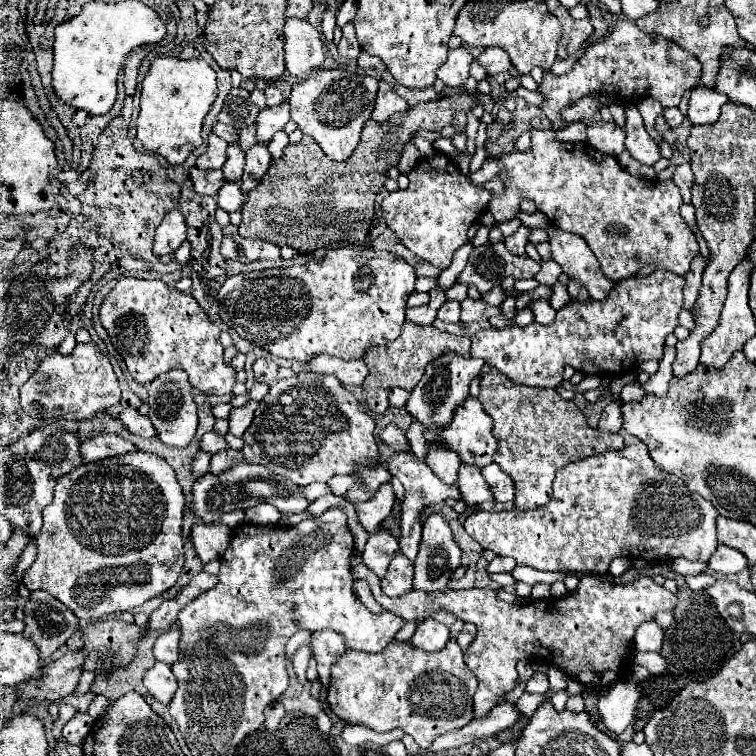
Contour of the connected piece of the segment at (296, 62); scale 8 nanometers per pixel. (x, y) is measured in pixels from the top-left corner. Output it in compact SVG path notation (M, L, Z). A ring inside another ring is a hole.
M288 18L284 28L284 58L286 58L286 70L292 76L304 76L324 62L322 42L316 28L300 18Z

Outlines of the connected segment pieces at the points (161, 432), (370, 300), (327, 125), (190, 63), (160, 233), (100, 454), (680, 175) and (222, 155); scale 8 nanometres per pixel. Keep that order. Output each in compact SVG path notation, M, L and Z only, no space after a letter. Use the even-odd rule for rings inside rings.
M170 370L166 374L160 374L148 388L148 418L152 420L158 438L168 444L168 446L178 446L184 448L192 442L196 426L198 426L198 416L196 416L196 404L194 404L194 396L192 396L192 386L186 378L184 370Z
M336 248L336 250L328 250L326 256L320 262L308 262L308 264L292 266L292 268L272 268L272 270L262 270L262 272L242 272L238 276L230 276L228 282L224 282L220 292L218 292L218 300L220 300L218 312L220 312L220 320L228 328L236 330L236 334L240 338L256 344L258 348L264 348L266 352L270 352L278 358L310 362L318 354L330 354L330 356L338 356L338 358L344 358L344 360L356 360L356 358L362 358L362 352L366 352L368 348L392 342L400 336L400 330L402 330L402 324L404 324L406 300L408 300L408 294L414 292L414 284L416 284L414 268L410 264L406 264L402 258L398 258L396 254L374 250L374 248Z
M318 70L310 78L294 84L290 94L290 114L298 128L312 136L328 158L342 162L358 146L360 130L374 110L376 92L378 80L372 76L360 76L346 70Z
M158 56L152 60L148 76L142 82L138 140L148 152L164 156L170 164L182 164L188 154L202 144L202 122L218 96L216 72L206 60L180 60Z
M170 210L156 228L152 252L158 256L174 254L186 240L186 222L178 210Z
M104 434L104 436L90 438L82 444L82 458L84 458L84 462L94 462L94 460L134 452L134 450L136 450L136 446L132 442L128 442L116 434Z
M684 162L684 164L676 166L676 172L674 172L674 178L672 178L672 180L674 180L676 186L680 188L684 202L690 202L690 188L692 188L692 184L694 184L694 174L692 174L692 170L690 170L690 164Z
M210 134L206 152L196 160L196 168L200 168L200 170L222 168L226 162L226 146L228 146L226 140L218 138L216 134Z

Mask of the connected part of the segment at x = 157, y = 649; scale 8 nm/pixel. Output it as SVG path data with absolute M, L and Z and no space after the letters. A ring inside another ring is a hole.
M172 628L172 630L164 632L162 636L158 636L158 640L154 642L154 658L158 662L166 662L172 666L174 662L178 662L178 656L180 656L178 642L180 642L180 630L178 628Z

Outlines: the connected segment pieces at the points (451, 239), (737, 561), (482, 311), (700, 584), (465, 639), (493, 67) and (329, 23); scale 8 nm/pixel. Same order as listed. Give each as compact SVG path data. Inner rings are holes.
M440 152L420 160L418 166L408 172L408 178L410 184L406 190L390 192L380 202L384 220L410 252L436 266L438 270L444 270L450 266L456 248L468 242L466 232L470 224L474 224L482 212L488 210L494 194L504 192L504 182L496 176L484 186L478 186L470 180L468 174L462 174L460 168Z
M720 544L716 548L716 552L712 554L712 558L708 560L708 568L718 574L724 574L724 576L738 574L740 570L746 568L746 558L742 558L742 554L738 554L738 550Z
M466 298L462 302L462 322L478 322L478 320L488 320L492 316L500 314L498 306L490 306L484 300L472 300Z
M710 574L686 576L686 584L688 584L692 590L704 590L704 588L712 586L712 582L716 582L716 578L714 578L714 576L710 576Z
M466 622L464 628L462 628L462 632L458 634L458 644L462 646L462 650L468 650L470 642L474 640L474 636L476 636L476 626L470 624L470 622Z
M486 48L480 56L478 56L478 62L480 66L484 66L484 70L490 74L490 76L496 76L500 72L508 72L512 68L512 62L510 62L510 56L506 54L506 50L502 48Z
M326 8L324 12L324 18L322 18L322 34L326 40L332 40L334 36L334 26L336 26L336 12Z

